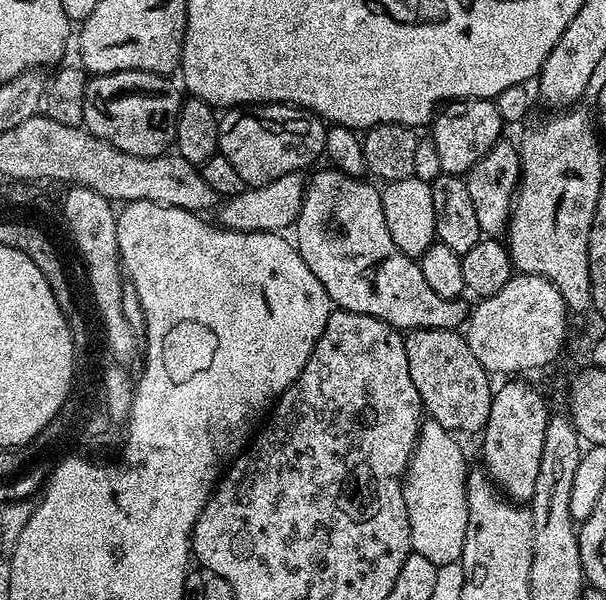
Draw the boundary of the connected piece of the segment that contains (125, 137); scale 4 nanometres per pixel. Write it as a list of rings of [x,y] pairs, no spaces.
[[[127,70],[126,72],[103,72],[89,76],[87,94],[83,98],[84,129],[100,140],[106,140],[120,152],[132,156],[163,156],[174,147],[176,138],[176,124],[180,116],[183,103],[182,93],[178,85],[172,84],[168,75],[160,72],[140,72]]]

